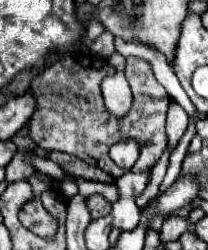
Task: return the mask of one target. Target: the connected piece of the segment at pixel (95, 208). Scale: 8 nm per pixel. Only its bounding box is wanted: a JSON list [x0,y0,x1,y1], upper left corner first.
[86,194,110,218]

